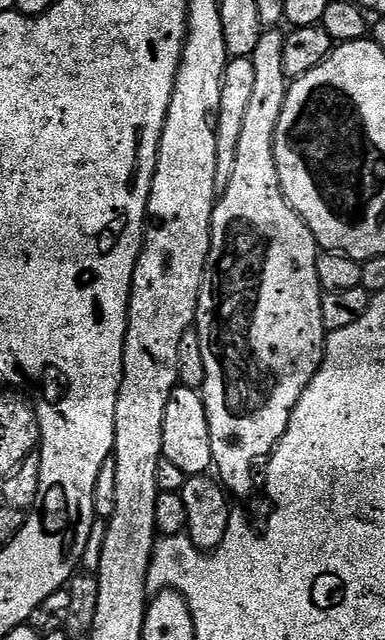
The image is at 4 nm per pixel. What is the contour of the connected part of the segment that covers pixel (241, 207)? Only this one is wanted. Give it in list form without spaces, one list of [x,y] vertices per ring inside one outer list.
[[[279,28],[264,29],[261,40],[257,40],[257,48],[251,54],[250,59],[257,75],[253,97],[249,100],[249,109],[245,111],[245,120],[241,124],[241,140],[237,140],[237,160],[233,160],[231,183],[222,187],[221,197],[215,204],[213,220],[211,221],[211,258],[213,259],[213,269],[209,274],[209,294],[211,290],[211,298],[204,297],[200,301],[197,315],[201,356],[205,356],[205,384],[201,393],[209,416],[211,443],[213,444],[213,466],[216,471],[219,469],[217,471],[219,481],[236,499],[254,492],[255,462],[261,461],[260,463],[262,463],[274,451],[275,445],[285,436],[285,432],[289,428],[289,420],[293,416],[293,408],[297,408],[305,388],[309,388],[313,376],[319,371],[319,365],[323,363],[323,351],[329,333],[321,316],[321,304],[325,291],[319,285],[319,277],[317,276],[317,260],[321,253],[321,247],[315,241],[311,229],[301,220],[299,213],[287,203],[287,197],[285,197],[281,188],[281,180],[277,172],[277,160],[275,159],[277,120],[281,120],[281,108],[285,104],[285,96],[289,85],[289,79],[285,72],[284,31]]]

